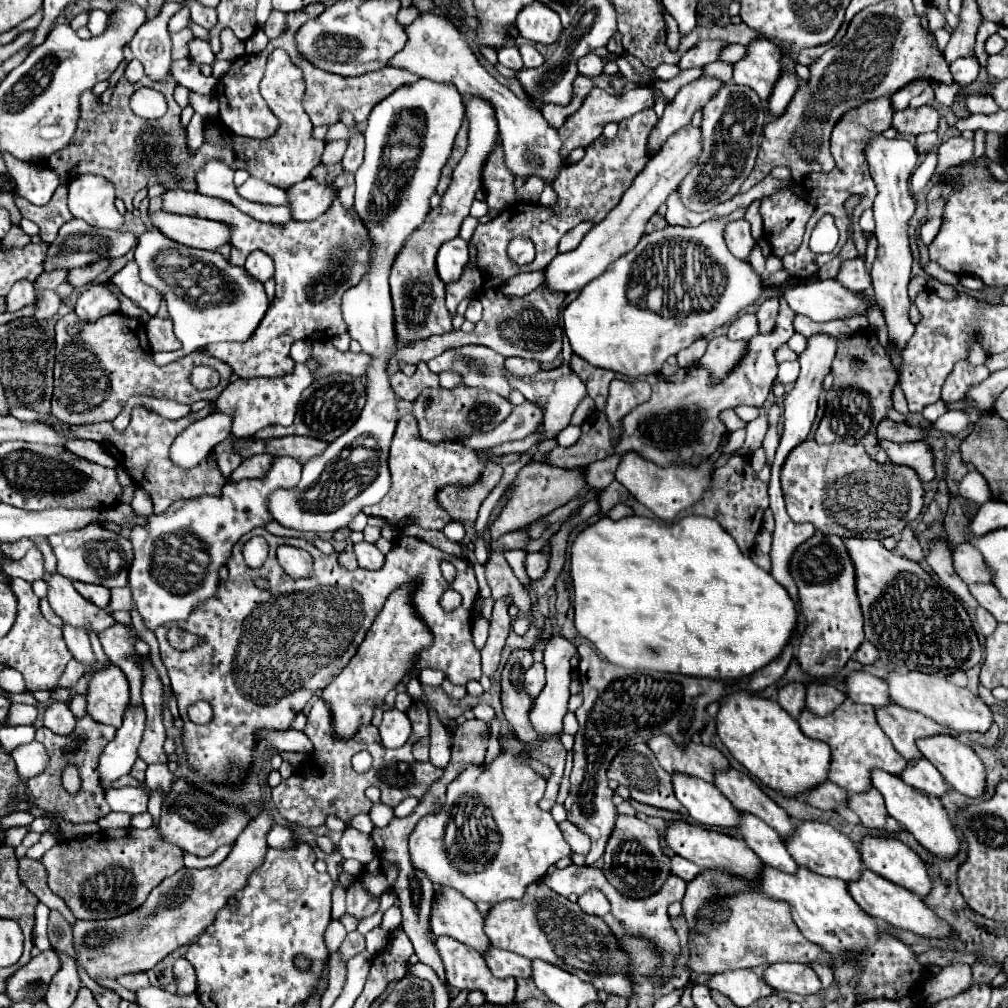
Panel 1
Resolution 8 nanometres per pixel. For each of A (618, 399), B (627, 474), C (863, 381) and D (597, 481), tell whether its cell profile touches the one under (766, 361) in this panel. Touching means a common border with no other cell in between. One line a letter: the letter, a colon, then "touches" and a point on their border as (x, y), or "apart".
A: touches (637, 405)
B: touches (663, 465)
C: touches (792, 323)
D: touches (604, 458)

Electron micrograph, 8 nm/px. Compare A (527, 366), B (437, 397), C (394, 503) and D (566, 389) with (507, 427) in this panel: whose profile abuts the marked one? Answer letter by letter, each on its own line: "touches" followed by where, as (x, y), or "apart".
A: apart
B: touches (490, 430)
C: touches (468, 446)
D: touches (541, 408)

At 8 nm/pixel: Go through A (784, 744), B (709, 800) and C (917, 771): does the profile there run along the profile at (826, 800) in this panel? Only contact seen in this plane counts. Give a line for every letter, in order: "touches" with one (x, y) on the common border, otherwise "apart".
A: touches (813, 787)
B: apart
C: apart

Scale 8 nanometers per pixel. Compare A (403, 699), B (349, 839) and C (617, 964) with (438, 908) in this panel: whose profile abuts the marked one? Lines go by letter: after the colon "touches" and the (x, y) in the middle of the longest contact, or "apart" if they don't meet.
A: apart
B: apart
C: touches (484, 930)

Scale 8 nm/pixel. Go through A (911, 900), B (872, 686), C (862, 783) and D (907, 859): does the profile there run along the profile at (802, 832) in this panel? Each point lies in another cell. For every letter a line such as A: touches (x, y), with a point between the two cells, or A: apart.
A: touches (858, 878)
B: apart
C: apart
D: touches (859, 854)

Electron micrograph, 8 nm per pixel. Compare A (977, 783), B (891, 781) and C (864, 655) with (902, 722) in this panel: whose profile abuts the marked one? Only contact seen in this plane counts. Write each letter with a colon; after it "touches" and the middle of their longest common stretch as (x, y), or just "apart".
A: touches (930, 736)
B: apart
C: apart

